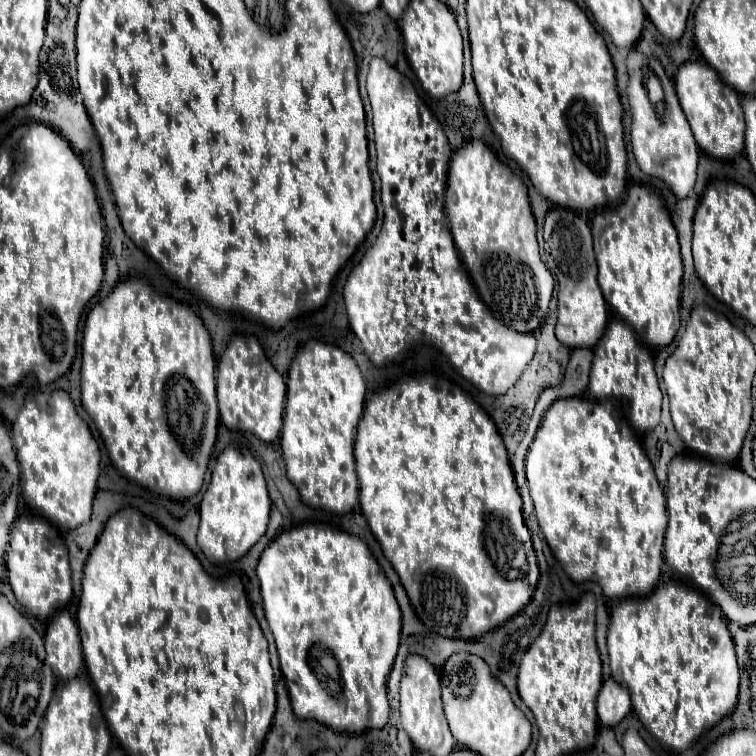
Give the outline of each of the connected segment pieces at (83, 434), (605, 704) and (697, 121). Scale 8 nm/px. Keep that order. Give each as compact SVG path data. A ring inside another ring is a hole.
M66 390L40 392L36 396L28 396L16 422L12 424L12 442L16 448L16 456L22 468L22 496L24 500L38 510L42 516L52 520L58 528L78 528L80 524L90 520L92 514L92 498L96 492L96 480L100 474L100 450L88 428L88 424L78 416L76 406Z
M612 678L608 682L604 682L604 686L602 686L600 694L598 694L596 710L598 710L600 724L616 726L632 710L628 688L618 684Z
M686 62L676 72L676 92L684 116L692 128L698 146L716 158L732 160L744 150L746 120L740 106L740 94L728 86L706 62Z

